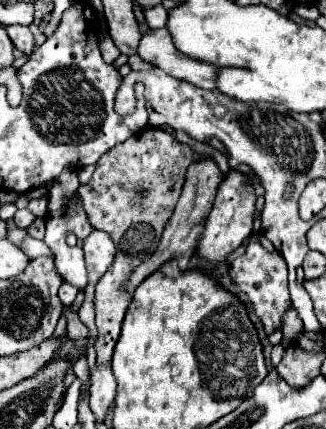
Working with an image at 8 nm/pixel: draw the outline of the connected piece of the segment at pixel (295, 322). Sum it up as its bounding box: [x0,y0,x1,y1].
[282,307,302,339]

